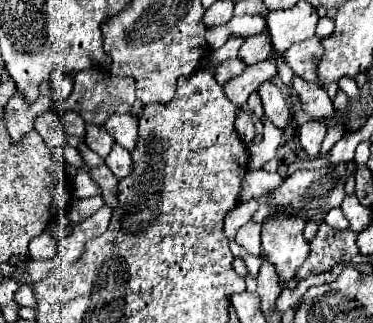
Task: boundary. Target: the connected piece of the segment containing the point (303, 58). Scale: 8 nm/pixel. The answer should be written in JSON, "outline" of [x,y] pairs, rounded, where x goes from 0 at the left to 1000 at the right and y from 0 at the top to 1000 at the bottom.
{"outline":[[[850,111],[780,142],[780,155],[769,155],[764,167],[769,167],[769,198],[802,241],[845,254],[845,192],[855,192],[855,180],[866,173],[866,142]]]}

